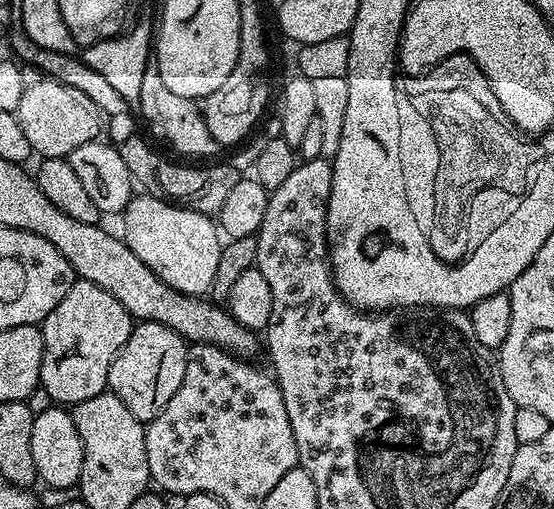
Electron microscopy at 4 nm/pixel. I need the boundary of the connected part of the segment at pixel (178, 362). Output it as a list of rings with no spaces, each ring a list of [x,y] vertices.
[[[150,320],[134,323],[127,342],[111,362],[108,391],[115,393],[135,418],[151,421],[171,402],[171,394],[179,390],[188,357],[187,341],[175,330]]]

